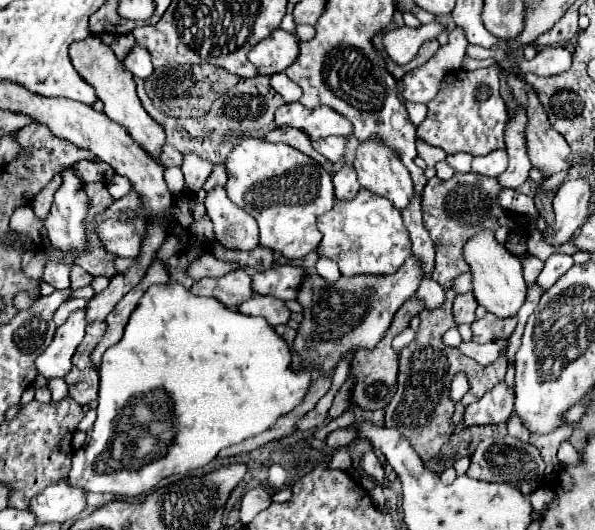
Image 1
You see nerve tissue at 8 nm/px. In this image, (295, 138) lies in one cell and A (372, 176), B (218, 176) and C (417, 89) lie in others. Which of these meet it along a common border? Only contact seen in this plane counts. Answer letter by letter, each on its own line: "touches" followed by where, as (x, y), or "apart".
A: apart
B: apart
C: apart

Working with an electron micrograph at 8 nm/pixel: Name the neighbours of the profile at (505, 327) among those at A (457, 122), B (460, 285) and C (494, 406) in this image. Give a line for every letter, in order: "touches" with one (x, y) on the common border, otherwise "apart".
A: apart
B: apart
C: apart

